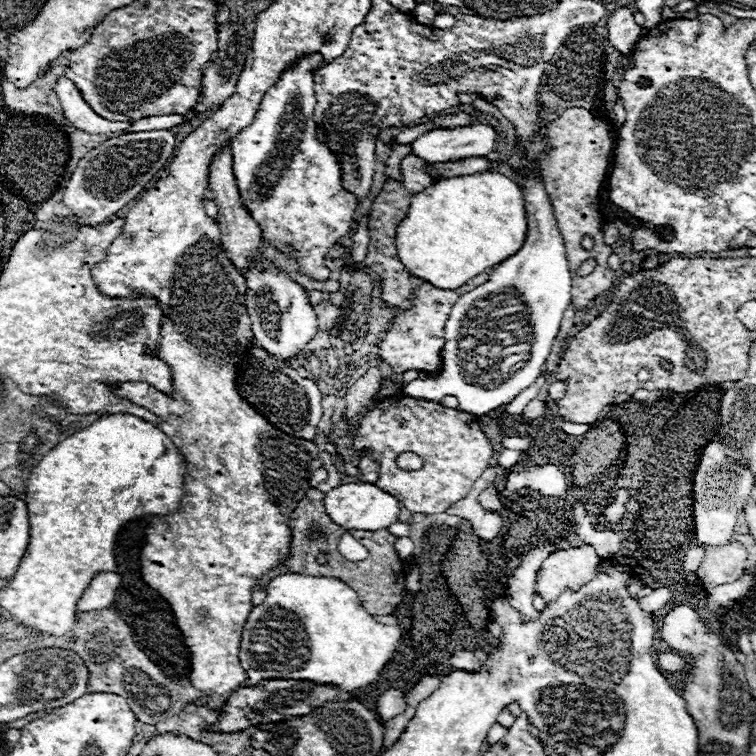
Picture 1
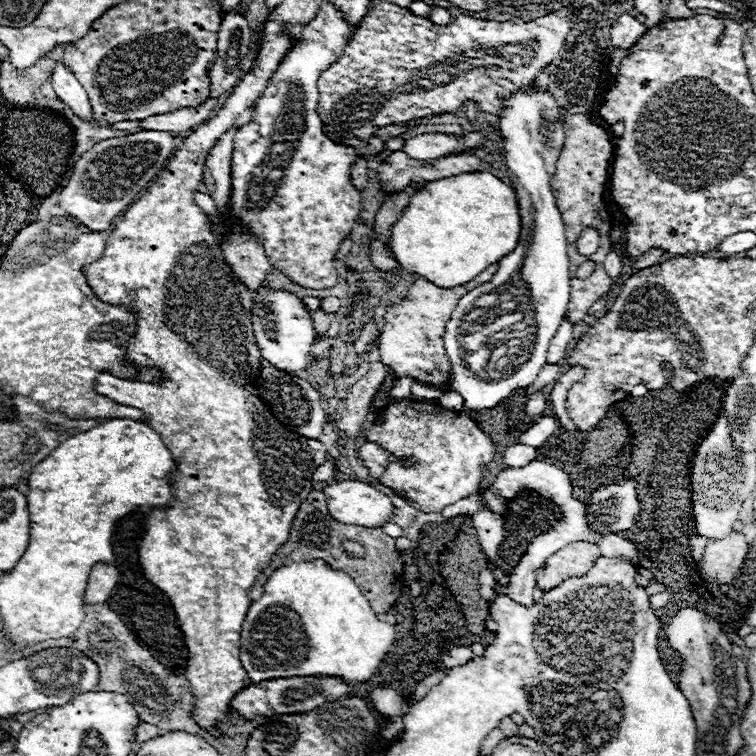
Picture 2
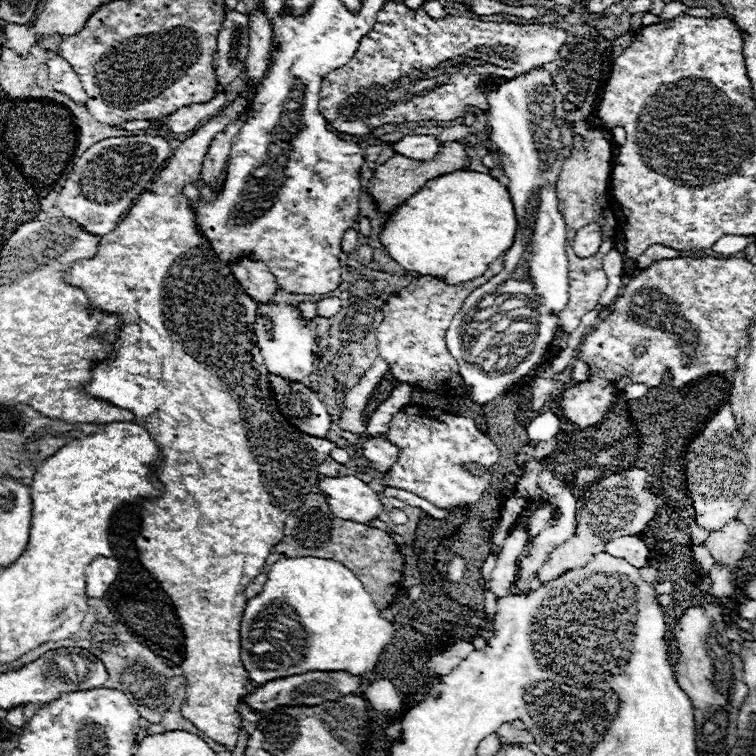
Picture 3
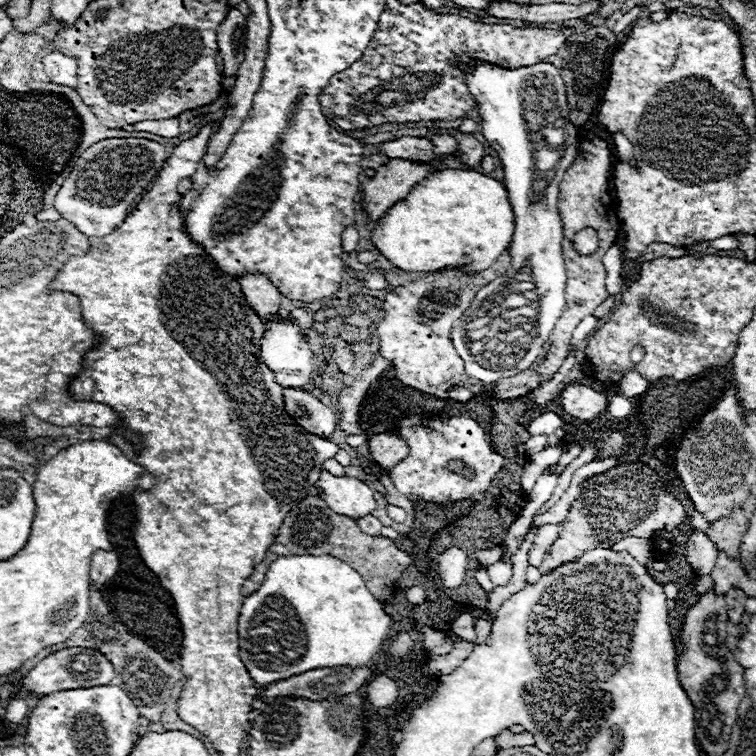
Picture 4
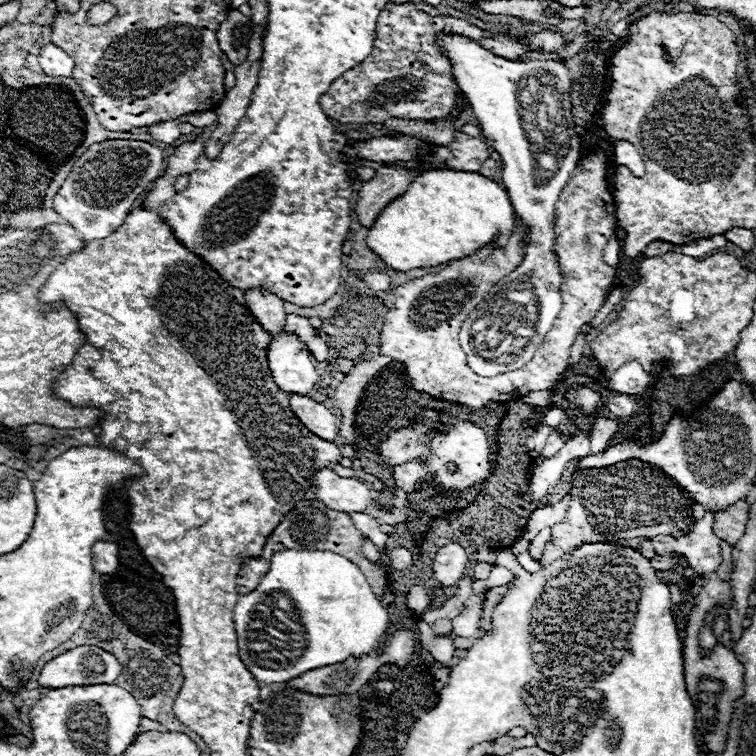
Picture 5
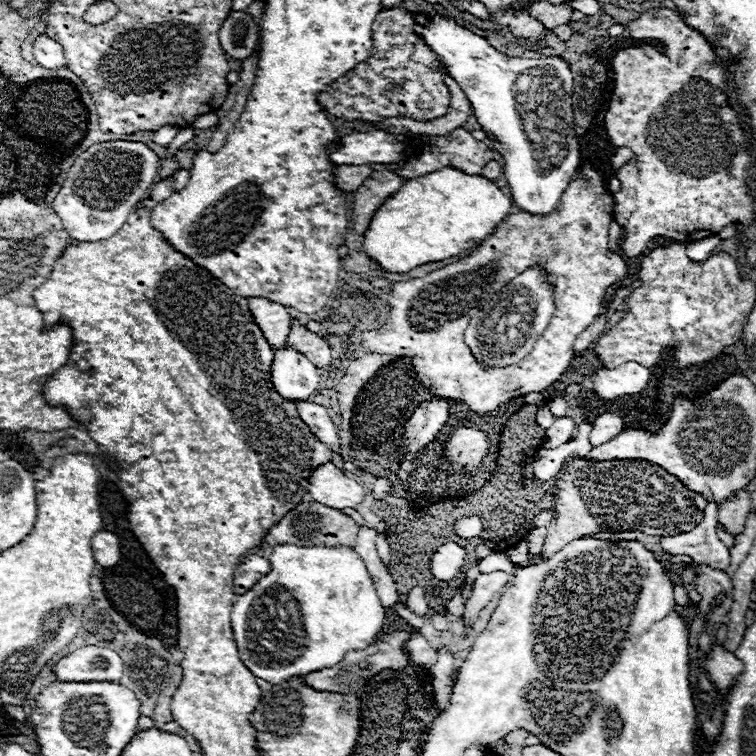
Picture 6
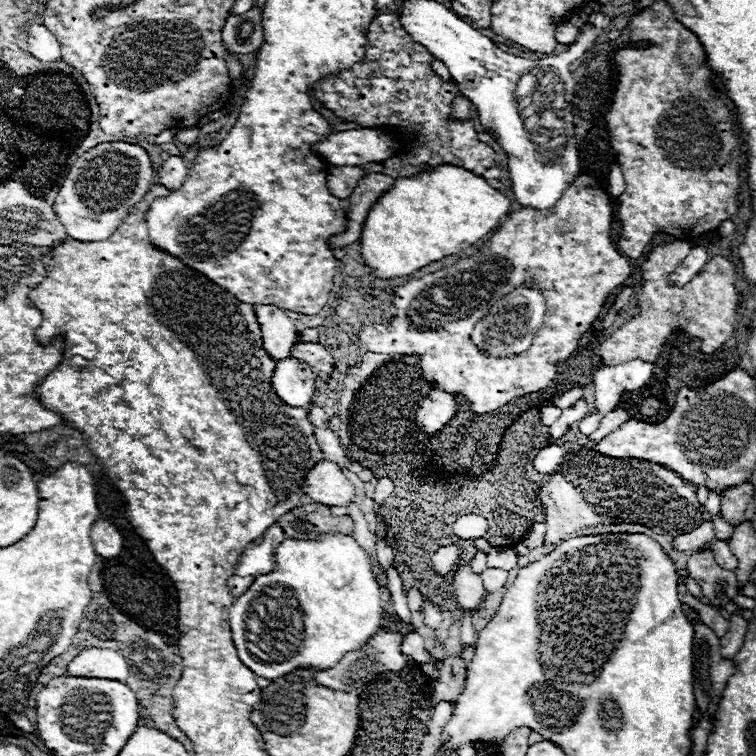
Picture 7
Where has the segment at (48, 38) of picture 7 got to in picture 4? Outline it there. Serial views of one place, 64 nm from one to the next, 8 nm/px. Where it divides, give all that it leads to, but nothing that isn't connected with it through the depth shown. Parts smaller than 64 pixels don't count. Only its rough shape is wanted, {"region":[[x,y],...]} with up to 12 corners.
{"region":[[58,50],[42,58],[50,82],[78,90],[76,62]]}

